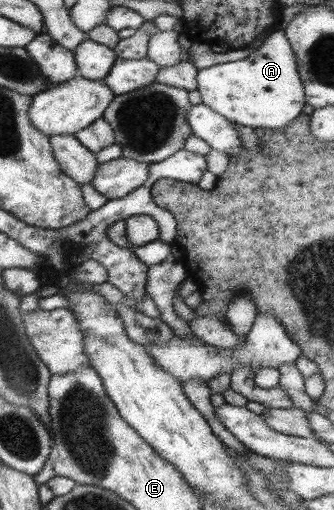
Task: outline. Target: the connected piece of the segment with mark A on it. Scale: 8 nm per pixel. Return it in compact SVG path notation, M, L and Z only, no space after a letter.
M273 28L264 43L244 59L197 70L201 104L234 124L251 128L284 127L301 114L304 90L294 54L282 29Z

